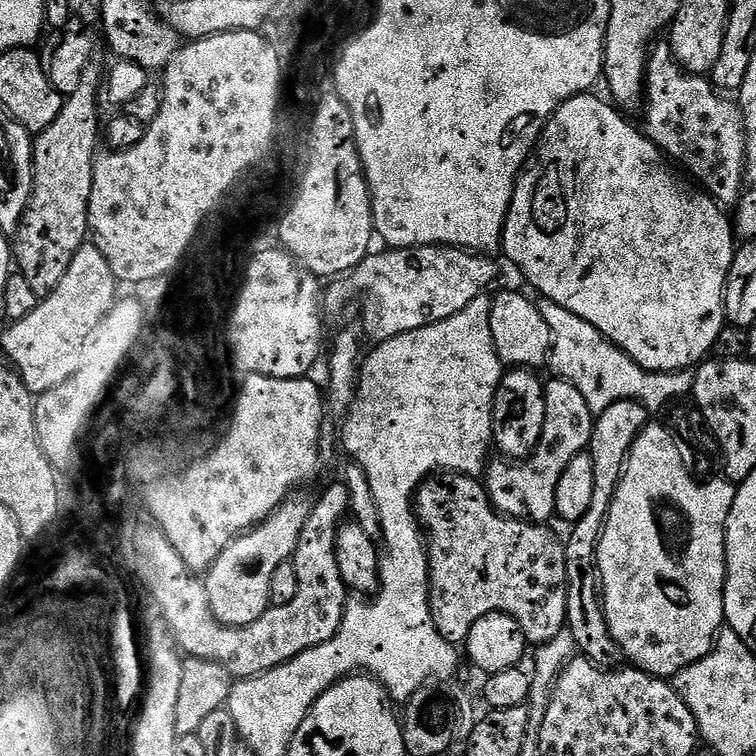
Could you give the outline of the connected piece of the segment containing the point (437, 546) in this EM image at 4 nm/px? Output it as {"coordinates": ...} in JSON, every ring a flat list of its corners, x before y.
{"coordinates":[[440,472,433,474,420,485,420,489,414,497,414,511,416,519,420,521,420,527,426,533,426,547,428,550,428,589,432,599,432,617,434,626,438,626,438,634,446,638,446,642,457,646,463,645,467,641,470,630,478,618,486,618,486,614,495,612,505,612,508,616,513,616,515,620,527,621,528,603,536,600,536,641,537,645,550,642,558,638,558,634,565,631,568,623,568,579,566,578,566,554,564,553,565,541,560,540,551,532,551,527,543,524,529,524,526,520,515,520,512,516,505,516,503,512,497,512,492,505,492,499,488,496,488,490,477,477,463,476,461,472]]}

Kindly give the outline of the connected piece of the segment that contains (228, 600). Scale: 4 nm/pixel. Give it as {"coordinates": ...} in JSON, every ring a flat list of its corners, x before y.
{"coordinates":[[304,494,289,496,273,516,267,516,251,532,245,532,230,546,226,546,224,553,208,569,206,585,210,610,219,623,230,628,241,628,262,618,262,614,270,607,270,577,274,570,278,570,278,566,289,563,296,553,302,526,306,526,306,518,312,509,310,500,300,495]]}

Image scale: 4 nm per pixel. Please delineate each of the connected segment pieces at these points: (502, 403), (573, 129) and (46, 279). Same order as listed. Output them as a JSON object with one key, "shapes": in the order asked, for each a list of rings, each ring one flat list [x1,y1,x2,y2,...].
{"shapes":[[[513,367,505,371,494,398,492,411,492,443,495,451,509,456,512,460,527,461,542,438,546,426,546,398,543,379,536,377,535,371,526,367]],[[596,94,572,96,565,104,558,106,558,110,549,118,543,135,544,148,548,152,542,153,540,160,533,159,516,180,512,205,504,223,502,252,508,255,509,262,541,292,539,295,543,299,552,300,558,306,570,310,570,314,578,314,578,318,590,322,590,326,597,328,609,342,618,345,629,358,638,362,638,366,651,372,692,370,712,352,714,342,726,323,724,287,738,247,734,224,729,213,727,216,724,213,727,211,707,192,692,182,684,185,679,174,671,168,673,165,654,141,648,139,637,125,635,128,634,125,627,124,624,121,625,113,605,100,599,100]],[[94,62,89,63,82,74,78,90,65,99,62,110,46,130,35,133,32,141,32,197,20,225,14,233,14,264,19,275,30,282,34,294,38,298,49,296,62,282,66,270,70,270,70,262,74,262,74,254,90,236,88,227,88,207,90,206,90,190,92,189,92,169,96,167,98,149,96,143,102,140,102,120,100,124,100,108,96,103,102,100,102,85,106,80,106,72]]]}

